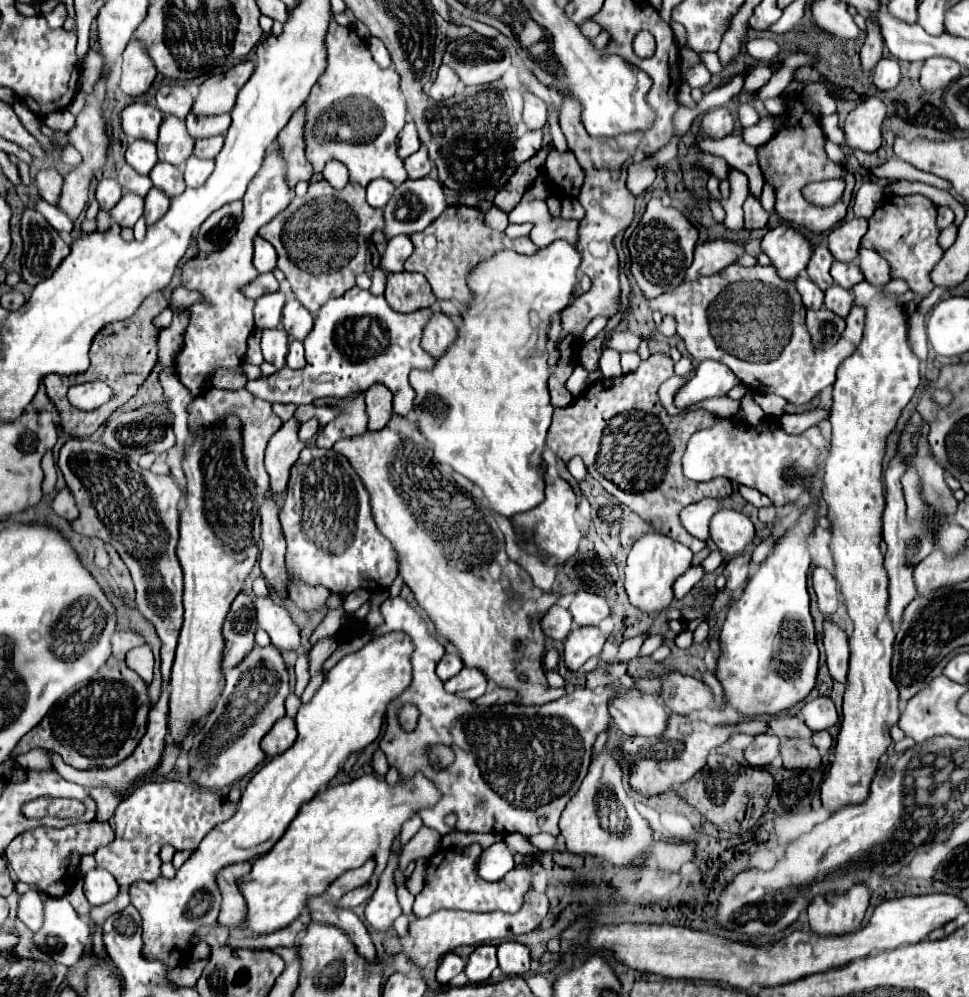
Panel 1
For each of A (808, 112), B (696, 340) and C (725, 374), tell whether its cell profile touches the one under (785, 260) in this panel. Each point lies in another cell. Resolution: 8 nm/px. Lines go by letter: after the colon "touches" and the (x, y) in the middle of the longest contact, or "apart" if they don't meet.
A: touches (791, 225)
B: touches (779, 275)
C: apart

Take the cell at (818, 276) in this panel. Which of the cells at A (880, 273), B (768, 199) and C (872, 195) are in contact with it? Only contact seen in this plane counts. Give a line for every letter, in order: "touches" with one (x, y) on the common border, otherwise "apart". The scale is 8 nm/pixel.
A: apart
B: apart
C: apart

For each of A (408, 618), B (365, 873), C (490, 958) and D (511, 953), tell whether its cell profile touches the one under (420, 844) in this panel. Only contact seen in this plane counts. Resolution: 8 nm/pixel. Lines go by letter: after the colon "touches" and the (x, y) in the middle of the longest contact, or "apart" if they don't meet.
A: touches (433, 829)
B: apart
C: apart
D: apart

